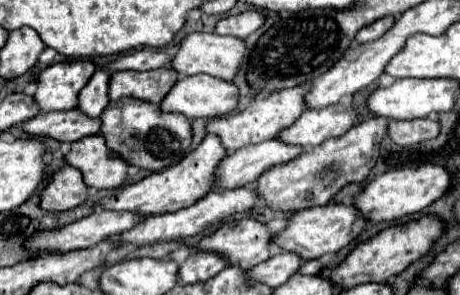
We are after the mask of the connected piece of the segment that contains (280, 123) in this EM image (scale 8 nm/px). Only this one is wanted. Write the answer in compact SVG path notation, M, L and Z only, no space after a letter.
M303 84L301 88L289 88L289 90L283 90L283 92L273 92L269 94L267 98L255 98L245 110L233 114L233 116L223 116L223 118L213 118L205 130L207 134L215 134L219 136L223 148L231 154L247 144L259 144L263 140L271 140L275 138L283 128L291 126L299 116L301 112L305 110L303 108L303 92L307 92L307 84Z

